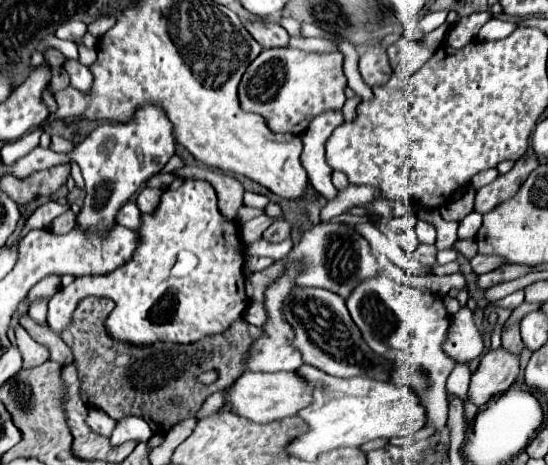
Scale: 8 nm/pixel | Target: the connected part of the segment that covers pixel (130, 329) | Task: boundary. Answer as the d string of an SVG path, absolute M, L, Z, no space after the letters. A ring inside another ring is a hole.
M185 180L179 190L165 190L157 212L153 216L143 214L139 234L143 242L125 266L105 276L75 278L73 284L61 288L49 300L47 324L55 334L61 334L71 324L75 306L87 296L109 296L115 302L113 312L105 320L105 330L113 340L135 346L151 346L153 342L193 344L205 336L227 330L237 318L241 318L249 298L245 294L245 276L241 270L241 256L237 252L241 246L239 226L237 222L221 216L215 188L209 182Z

